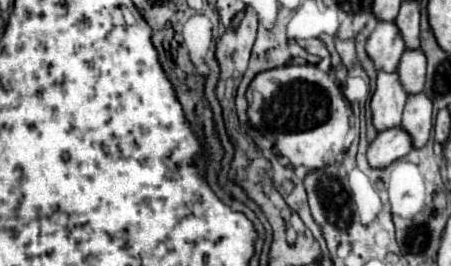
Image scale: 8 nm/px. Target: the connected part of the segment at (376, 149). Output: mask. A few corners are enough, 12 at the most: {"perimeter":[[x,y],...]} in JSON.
{"perimeter":[[400,126],[378,132],[368,162],[386,168],[406,156],[414,140]]}

